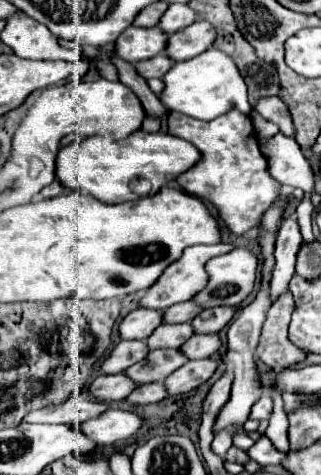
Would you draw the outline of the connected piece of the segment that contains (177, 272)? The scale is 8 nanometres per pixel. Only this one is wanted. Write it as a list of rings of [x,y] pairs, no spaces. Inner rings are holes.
[[[212,244],[212,246],[190,246],[190,248],[186,248],[184,254],[182,254],[182,258],[178,262],[174,262],[172,266],[168,266],[164,270],[162,278],[158,278],[158,282],[154,286],[150,286],[150,290],[146,292],[146,296],[140,300],[140,306],[150,306],[150,308],[156,308],[156,310],[166,310],[172,304],[186,302],[186,300],[194,298],[208,284],[206,262],[210,258],[226,254],[230,250],[234,250],[232,244]]]

